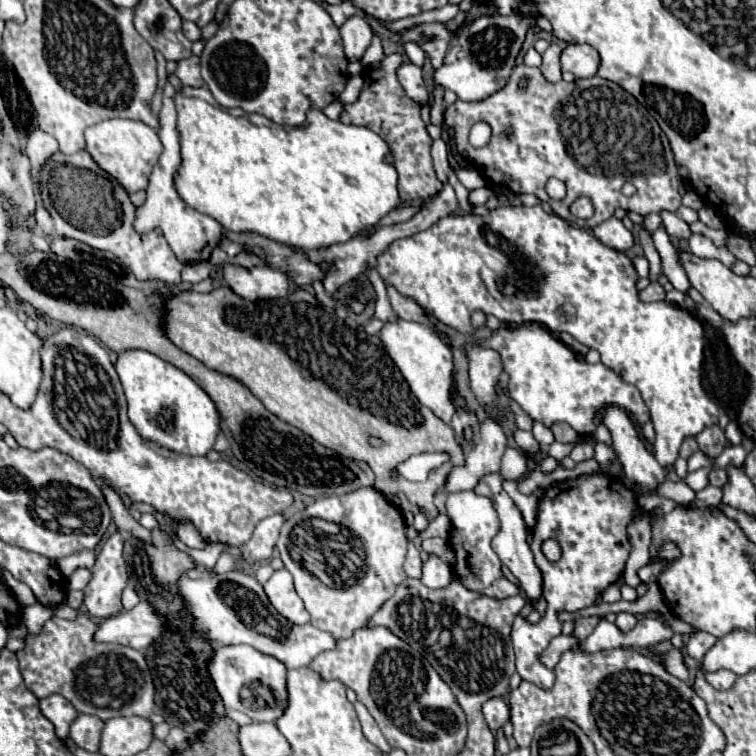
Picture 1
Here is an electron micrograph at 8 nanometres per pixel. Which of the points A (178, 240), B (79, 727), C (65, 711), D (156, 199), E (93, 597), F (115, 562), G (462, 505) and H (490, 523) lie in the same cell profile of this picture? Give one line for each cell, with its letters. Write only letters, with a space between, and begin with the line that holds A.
A D
B
C
E F
G H

